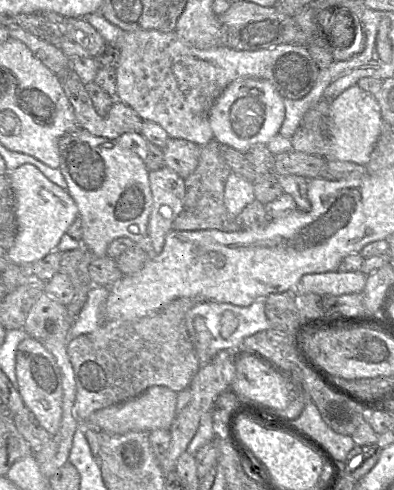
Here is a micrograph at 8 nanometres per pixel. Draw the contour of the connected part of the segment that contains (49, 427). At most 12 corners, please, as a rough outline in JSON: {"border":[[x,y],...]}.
{"border":[[42,342],[16,352],[16,387],[51,435],[62,419],[62,374]]}

